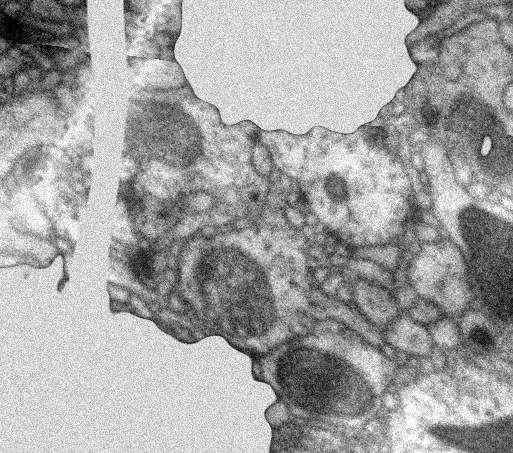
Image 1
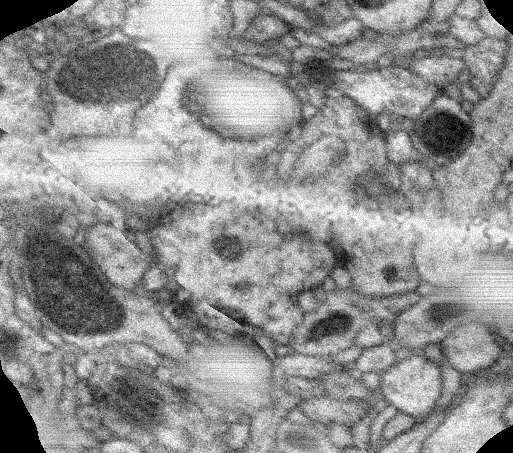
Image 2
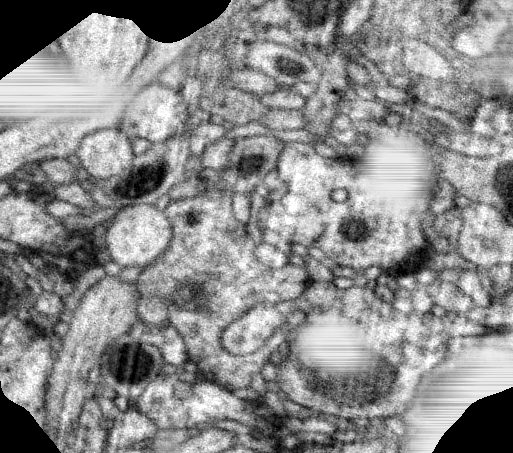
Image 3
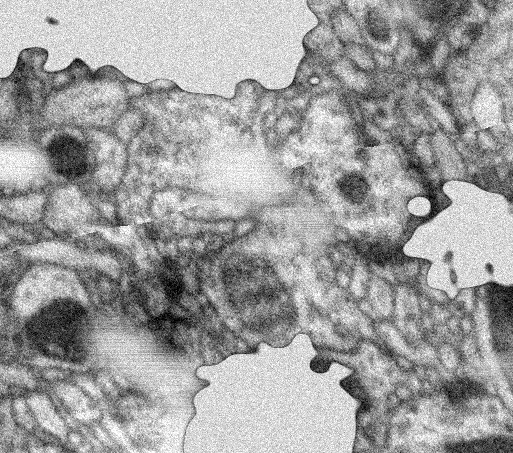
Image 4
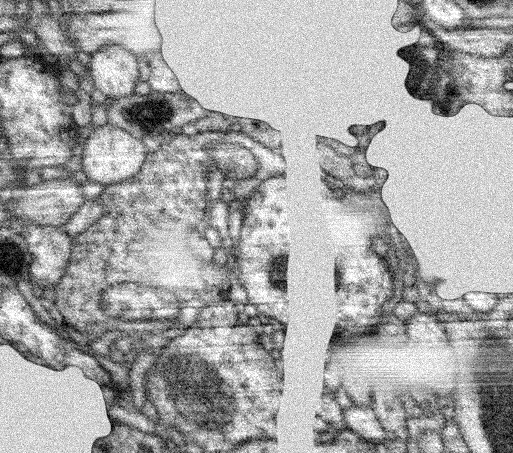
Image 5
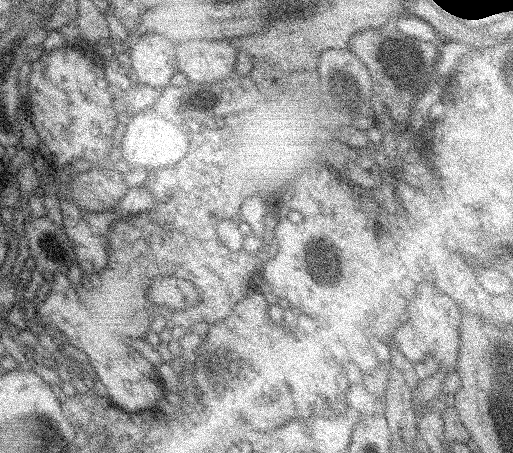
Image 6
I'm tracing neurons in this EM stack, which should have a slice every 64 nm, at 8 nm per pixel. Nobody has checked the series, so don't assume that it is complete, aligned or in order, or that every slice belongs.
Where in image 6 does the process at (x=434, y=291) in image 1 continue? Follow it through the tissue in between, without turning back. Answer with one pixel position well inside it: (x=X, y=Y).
(x=433, y=330)

